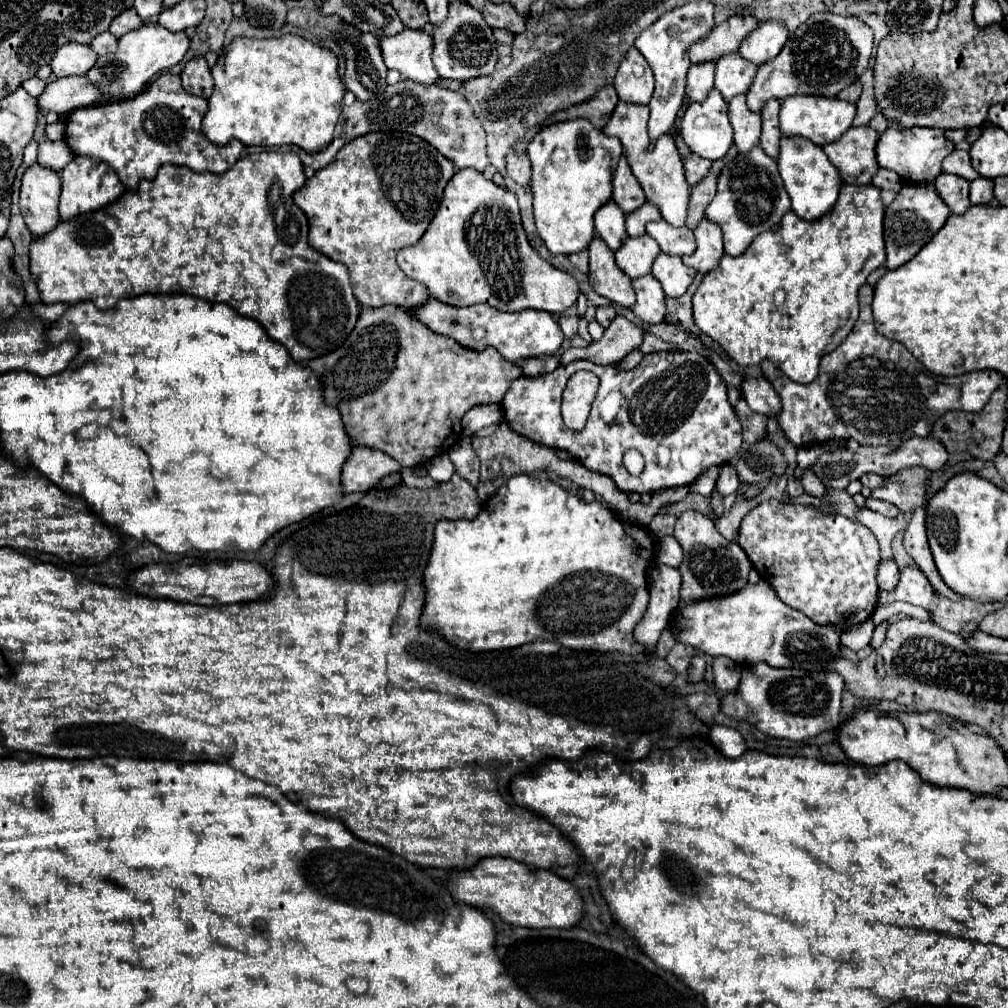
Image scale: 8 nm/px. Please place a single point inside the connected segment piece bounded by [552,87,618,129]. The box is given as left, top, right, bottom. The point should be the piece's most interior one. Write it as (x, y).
(598, 111)

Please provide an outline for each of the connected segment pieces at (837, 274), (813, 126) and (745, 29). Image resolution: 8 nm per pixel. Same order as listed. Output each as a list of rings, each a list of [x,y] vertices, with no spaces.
[[[842,185],[840,189],[840,197],[838,197],[838,205],[832,209],[832,213],[828,213],[828,217],[822,217],[820,221],[804,221],[798,219],[796,213],[788,213],[782,217],[778,229],[768,231],[768,233],[760,233],[760,237],[756,237],[756,241],[752,241],[752,245],[740,255],[740,257],[730,257],[724,255],[718,269],[714,269],[712,273],[704,275],[704,281],[700,283],[700,287],[696,289],[694,297],[692,297],[692,305],[694,305],[694,323],[696,327],[712,337],[740,367],[760,367],[764,361],[774,363],[776,369],[780,369],[786,377],[790,377],[792,381],[806,385],[810,383],[816,373],[818,373],[818,363],[822,359],[822,355],[830,353],[832,349],[836,349],[836,345],[840,345],[848,333],[852,331],[856,317],[858,317],[858,289],[862,283],[866,283],[868,275],[878,269],[884,261],[886,261],[886,251],[884,251],[884,229],[882,229],[882,219],[884,219],[884,205],[880,201],[880,189],[876,189],[874,185]]]
[[[788,97],[788,101],[782,101],[780,109],[780,131],[784,137],[794,139],[802,137],[812,141],[814,145],[826,145],[836,141],[846,129],[850,129],[852,119],[856,115],[856,105],[848,101],[840,101],[836,97]]]
[[[730,17],[724,23],[716,25],[704,41],[692,45],[690,61],[694,65],[706,63],[706,61],[718,61],[720,57],[728,53],[736,53],[740,43],[748,37],[750,31],[754,31],[758,21],[752,21],[752,17]]]

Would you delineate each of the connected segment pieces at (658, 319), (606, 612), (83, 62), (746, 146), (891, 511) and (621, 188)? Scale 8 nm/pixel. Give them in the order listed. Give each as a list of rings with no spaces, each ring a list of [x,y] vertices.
[[[648,275],[632,281],[632,287],[636,291],[636,305],[632,307],[634,315],[648,325],[662,323],[666,317],[666,295],[662,285]]]
[[[520,475],[508,479],[500,491],[484,503],[476,519],[458,519],[458,521],[438,521],[434,527],[434,545],[430,551],[430,559],[424,567],[424,581],[422,587],[426,591],[422,617],[420,617],[420,629],[440,633],[452,647],[474,651],[474,653],[486,653],[486,651],[504,651],[512,647],[520,647],[524,643],[532,643],[538,639],[554,641],[568,649],[584,649],[584,651],[618,651],[626,655],[638,653],[638,645],[632,637],[636,623],[642,621],[646,609],[648,609],[648,587],[646,587],[646,567],[654,559],[654,545],[652,537],[648,537],[646,529],[640,529],[640,525],[624,525],[624,521],[616,521],[612,517],[612,511],[602,503],[584,503],[578,495],[566,493],[560,485],[548,479]]]
[[[68,43],[68,45],[62,45],[54,53],[50,67],[56,77],[84,75],[86,71],[90,71],[94,67],[96,59],[98,59],[98,55],[94,53],[94,49],[90,45]]]
[[[740,95],[732,99],[728,105],[728,117],[734,129],[734,143],[740,153],[748,153],[752,147],[758,145],[760,141],[760,131],[762,131],[762,121],[758,113],[752,113],[746,107],[746,97]]]
[[[868,497],[868,499],[866,499],[866,503],[868,503],[868,507],[870,507],[870,509],[874,509],[874,511],[878,511],[878,513],[886,515],[886,517],[896,517],[896,515],[898,515],[896,505],[892,505],[892,503],[888,503],[888,501],[880,501],[880,499]]]
[[[624,157],[620,159],[616,173],[614,173],[614,193],[612,199],[614,203],[626,213],[630,215],[632,211],[636,211],[640,205],[646,203],[644,199],[644,191],[640,189],[640,183],[636,181],[636,177],[632,177],[632,171],[628,169],[628,163],[624,161]]]

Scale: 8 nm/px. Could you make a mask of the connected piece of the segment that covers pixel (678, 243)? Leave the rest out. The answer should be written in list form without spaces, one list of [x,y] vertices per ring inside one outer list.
[[[664,219],[656,221],[656,223],[648,223],[646,233],[650,237],[654,237],[660,245],[660,249],[668,255],[692,255],[696,251],[696,241],[694,241],[694,233],[684,227],[684,229],[672,229]]]

